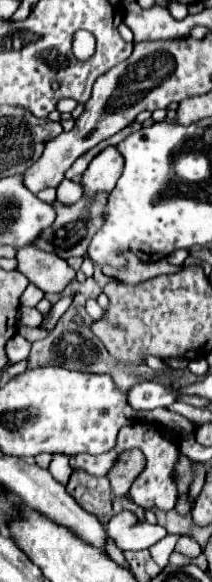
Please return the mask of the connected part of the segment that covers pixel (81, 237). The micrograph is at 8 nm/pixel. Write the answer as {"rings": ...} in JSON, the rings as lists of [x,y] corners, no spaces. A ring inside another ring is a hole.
{"rings":[[[101,192],[93,198],[83,196],[79,202],[75,204],[63,204],[59,200],[53,202],[53,208],[57,212],[57,220],[53,222],[53,226],[41,230],[41,234],[37,236],[37,240],[33,242],[35,248],[41,248],[43,252],[51,252],[57,254],[61,258],[69,258],[69,256],[87,256],[87,248],[91,238],[95,236],[95,232],[103,226],[105,222],[105,208],[107,208],[107,200],[109,194]]]}

